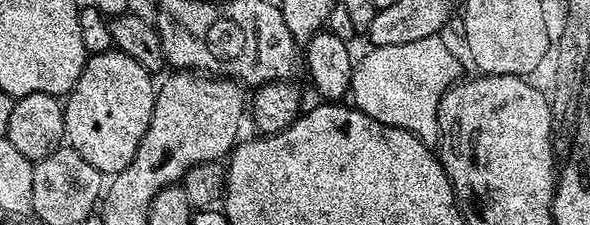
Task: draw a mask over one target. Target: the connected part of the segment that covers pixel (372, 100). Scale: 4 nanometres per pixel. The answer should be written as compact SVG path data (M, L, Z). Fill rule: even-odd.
M439 35L370 51L351 69L350 103L385 126L405 130L429 146L438 145L437 110L447 89L464 75L460 57L449 54Z

